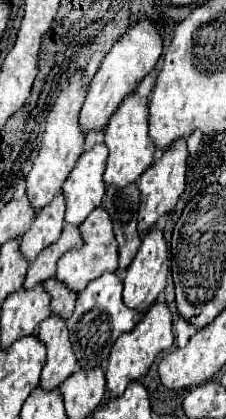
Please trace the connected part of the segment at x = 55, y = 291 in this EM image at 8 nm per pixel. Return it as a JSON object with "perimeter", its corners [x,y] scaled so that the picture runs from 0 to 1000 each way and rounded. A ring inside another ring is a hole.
{"perimeter":[[[208,666],[190,675],[190,685],[208,690],[217,709],[226,709],[226,747],[235,752],[261,752],[279,761],[305,761],[314,747],[323,747],[323,728],[332,728],[332,714],[341,704],[314,699],[279,675],[261,675],[252,666]]]}

